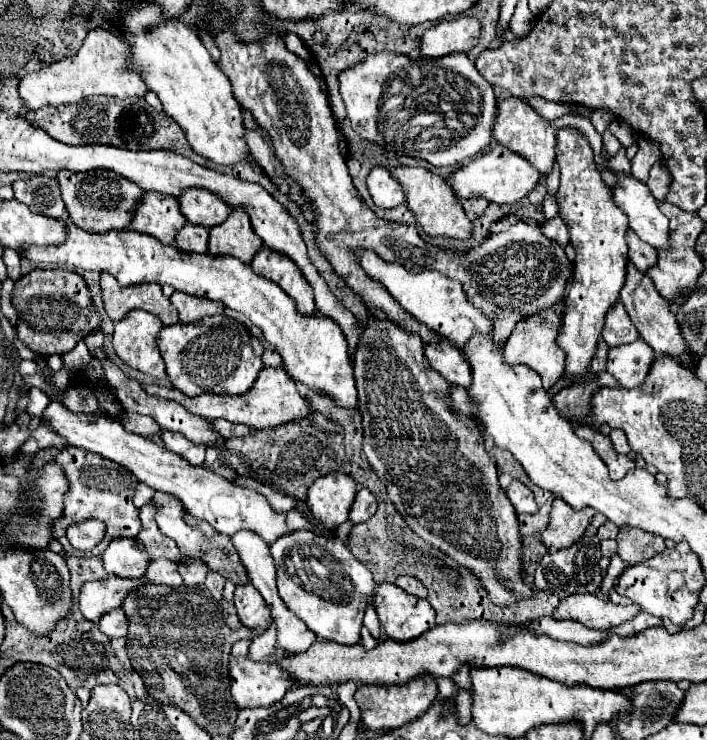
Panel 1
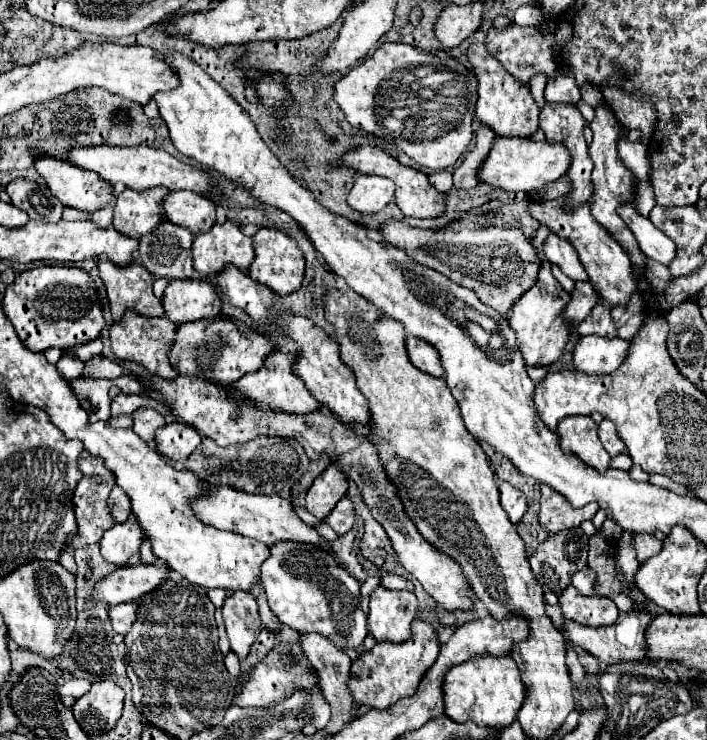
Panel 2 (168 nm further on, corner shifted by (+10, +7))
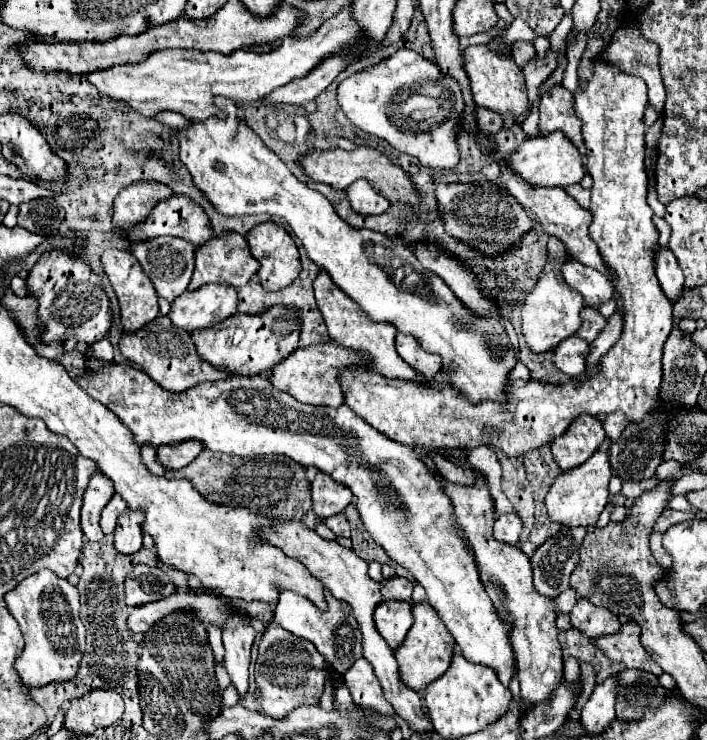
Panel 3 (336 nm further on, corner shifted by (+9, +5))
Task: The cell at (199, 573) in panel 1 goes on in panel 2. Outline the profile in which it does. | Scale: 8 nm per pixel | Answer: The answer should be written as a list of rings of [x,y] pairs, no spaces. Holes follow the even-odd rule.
[[[161,561],[159,565],[145,565],[135,563],[121,569],[115,569],[107,577],[95,583],[93,587],[93,601],[119,605],[135,601],[137,597],[153,591],[169,577],[169,565]]]

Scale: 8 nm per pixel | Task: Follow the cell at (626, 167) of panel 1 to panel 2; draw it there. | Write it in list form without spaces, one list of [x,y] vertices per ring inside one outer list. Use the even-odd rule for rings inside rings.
[[[637,179],[637,185],[635,185],[635,207],[641,215],[647,215],[653,207],[655,207],[655,199],[653,199],[653,189],[651,189],[651,183],[649,181],[639,181]]]

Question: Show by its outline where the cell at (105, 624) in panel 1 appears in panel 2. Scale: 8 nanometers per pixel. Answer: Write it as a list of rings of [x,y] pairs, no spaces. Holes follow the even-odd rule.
[[[125,603],[125,605],[109,607],[109,619],[111,619],[113,631],[125,635],[131,629],[133,621],[135,621],[135,611],[137,611],[135,603]]]

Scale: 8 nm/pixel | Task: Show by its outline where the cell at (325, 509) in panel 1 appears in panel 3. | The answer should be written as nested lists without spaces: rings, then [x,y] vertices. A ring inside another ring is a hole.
[[[318,471],[312,481],[312,501],[316,515],[320,519],[326,519],[336,513],[342,513],[346,505],[352,501],[352,493],[340,483],[334,483],[330,475]]]

